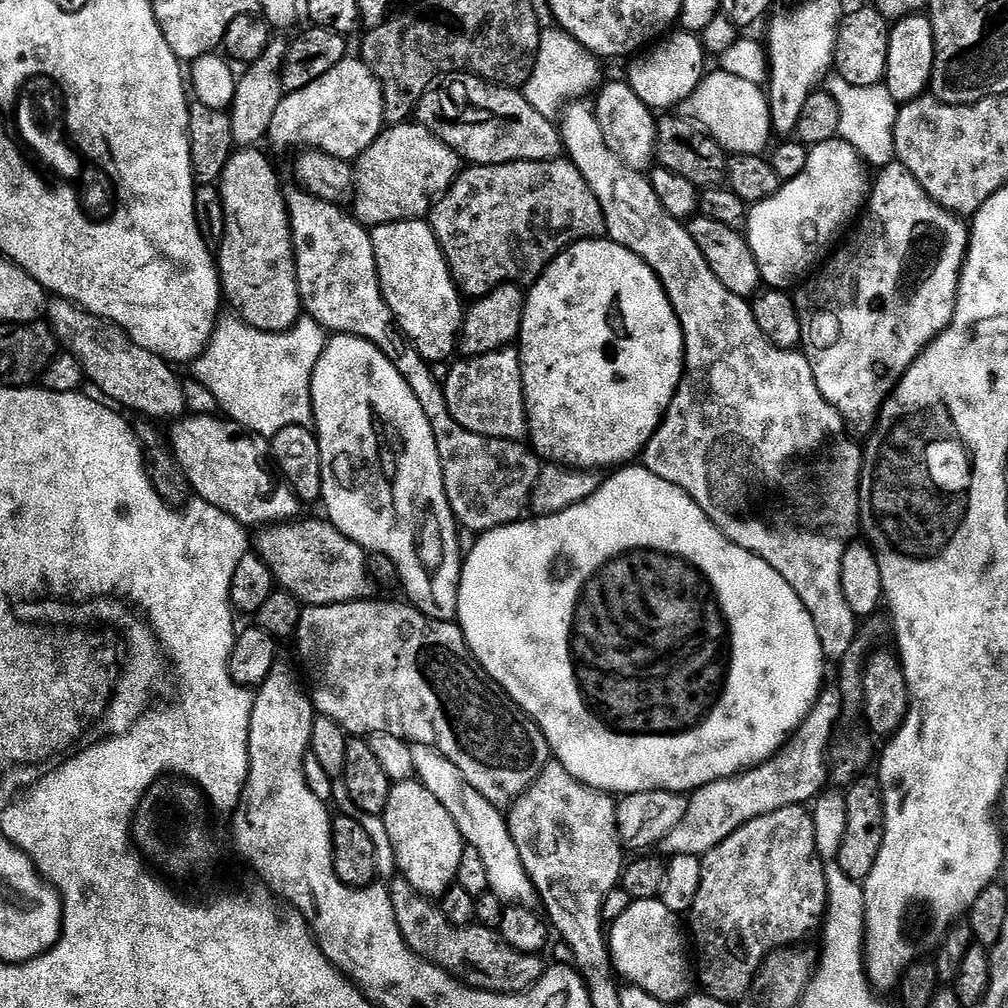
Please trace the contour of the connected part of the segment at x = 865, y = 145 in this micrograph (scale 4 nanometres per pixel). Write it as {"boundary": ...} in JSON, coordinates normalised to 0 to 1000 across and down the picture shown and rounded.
{"boundary":[[[833,76],[833,85],[826,95],[832,105],[832,138],[840,140],[864,166],[874,167],[886,161],[886,127],[892,104],[880,86],[876,82],[853,86]]]}

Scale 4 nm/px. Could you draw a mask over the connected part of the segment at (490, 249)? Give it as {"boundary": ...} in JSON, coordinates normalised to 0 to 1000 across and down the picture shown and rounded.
{"boundary":[[[560,157],[461,166],[447,187],[430,202],[427,223],[444,258],[452,284],[464,296],[481,294],[496,282],[505,280],[527,283],[545,260],[566,242],[573,238],[590,238],[601,230],[593,196],[570,164]]]}

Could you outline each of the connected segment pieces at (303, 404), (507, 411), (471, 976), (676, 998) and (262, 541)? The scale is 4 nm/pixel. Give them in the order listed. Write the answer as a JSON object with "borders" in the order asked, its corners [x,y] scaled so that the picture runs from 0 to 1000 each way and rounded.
{"borders":[[[[301,313],[293,324],[280,329],[262,328],[250,324],[238,314],[219,314],[201,349],[190,359],[193,375],[210,391],[220,405],[219,410],[253,432],[263,432],[266,399],[269,409],[276,410],[277,420],[295,420],[310,411],[309,377],[313,363],[322,346],[324,328],[310,313]]],[[[511,344],[496,345],[492,349],[480,350],[477,353],[456,355],[456,358],[445,367],[444,374],[439,374],[438,384],[445,411],[462,427],[478,431],[482,435],[513,438],[524,433],[524,406],[520,404],[520,372],[516,351]]],[[[400,871],[388,874],[387,884],[389,887],[389,898],[391,899],[391,911],[395,911],[395,923],[399,923],[399,931],[408,940],[415,945],[419,951],[440,960],[441,963],[460,973],[468,980],[476,980],[480,984],[520,984],[529,980],[540,968],[542,953],[536,948],[531,948],[528,942],[517,942],[509,938],[499,931],[495,924],[484,921],[475,921],[475,916],[469,915],[462,919],[449,917],[440,905],[437,906],[432,901],[430,894],[421,889],[411,879]]],[[[647,891],[647,892],[630,892],[627,897],[617,906],[617,908],[611,913],[606,914],[605,921],[607,921],[607,927],[605,923],[605,938],[606,938],[606,946],[607,946],[607,954],[610,956],[610,963],[614,965],[616,969],[620,968],[620,972],[624,979],[629,979],[633,981],[637,981],[643,984],[647,988],[651,988],[653,991],[663,996],[664,998],[669,998],[670,995],[676,995],[683,991],[684,988],[688,986],[690,980],[690,960],[688,956],[686,947],[681,947],[681,938],[683,942],[683,933],[679,931],[679,925],[677,923],[677,919],[669,907],[668,903],[663,901],[662,894],[659,894],[655,891]]],[[[324,515],[279,518],[261,525],[258,533],[253,533],[252,544],[257,555],[270,567],[270,574],[281,586],[294,593],[299,600],[312,602],[327,601],[331,598],[351,598],[370,590],[371,575],[367,570],[367,552],[356,540],[352,540],[343,530],[336,528]]]]}

